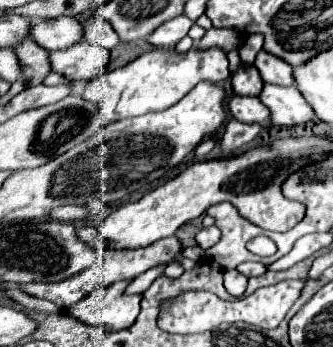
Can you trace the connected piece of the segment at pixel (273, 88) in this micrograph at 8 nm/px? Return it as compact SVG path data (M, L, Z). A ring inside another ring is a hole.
M264 84L260 100L270 108L272 122L278 126L298 126L298 124L306 124L310 120L316 120L312 106L304 100L304 96L300 94L300 90L296 86L286 88L286 86L276 86L276 84Z

